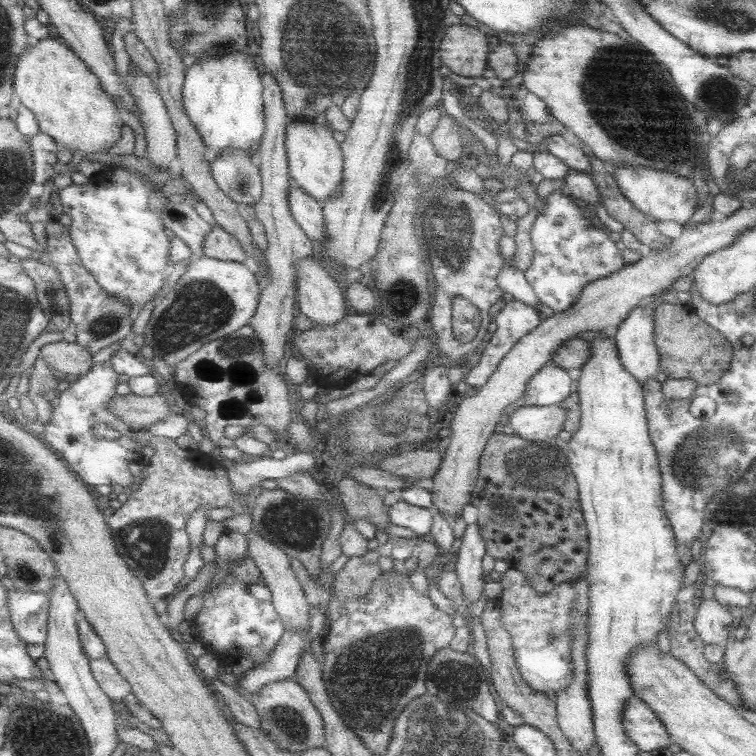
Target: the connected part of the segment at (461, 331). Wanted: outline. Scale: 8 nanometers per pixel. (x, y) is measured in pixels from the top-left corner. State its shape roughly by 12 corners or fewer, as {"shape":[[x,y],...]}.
{"shape":[[467,298],[453,302],[453,330],[457,340],[479,336],[481,310]]}

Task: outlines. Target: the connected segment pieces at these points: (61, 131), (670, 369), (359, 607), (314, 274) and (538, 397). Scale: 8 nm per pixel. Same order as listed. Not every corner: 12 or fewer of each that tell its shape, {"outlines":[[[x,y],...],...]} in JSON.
{"outlines":[[[61,40],[17,60],[15,94],[41,132],[85,156],[125,114]],[[659,304],[659,376],[717,384],[731,344],[691,306]],[[395,570],[329,600],[323,678],[375,754],[459,632]],[[319,258],[297,264],[299,312],[333,326],[347,292]],[[547,364],[533,374],[521,404],[557,406],[575,380]]]}

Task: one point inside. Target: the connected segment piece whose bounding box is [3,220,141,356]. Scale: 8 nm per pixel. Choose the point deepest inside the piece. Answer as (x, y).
(99, 318)

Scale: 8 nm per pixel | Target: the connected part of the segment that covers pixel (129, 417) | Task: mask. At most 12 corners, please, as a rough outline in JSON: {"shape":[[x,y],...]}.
{"shape":[[117,396],[109,412],[131,430],[167,420],[171,406],[155,396]]}

